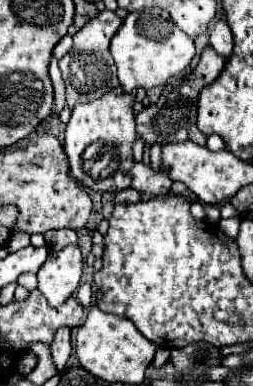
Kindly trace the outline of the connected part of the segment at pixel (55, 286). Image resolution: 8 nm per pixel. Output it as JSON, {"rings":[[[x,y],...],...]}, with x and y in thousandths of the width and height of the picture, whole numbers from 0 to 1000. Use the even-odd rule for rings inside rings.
{"rings":[[[257,637],[233,653],[194,653],[186,679],[146,705],[154,751],[209,793],[241,793],[312,741],[328,705],[328,663],[312,637]]]}

